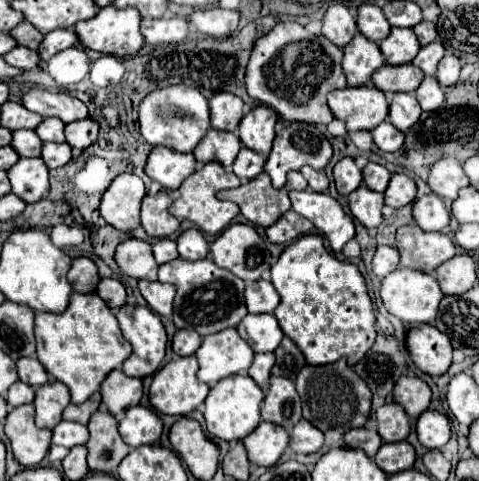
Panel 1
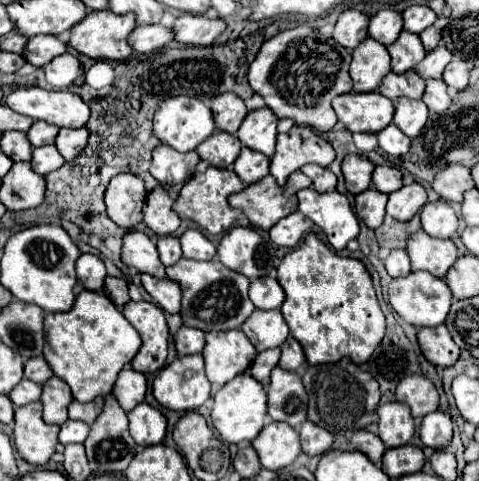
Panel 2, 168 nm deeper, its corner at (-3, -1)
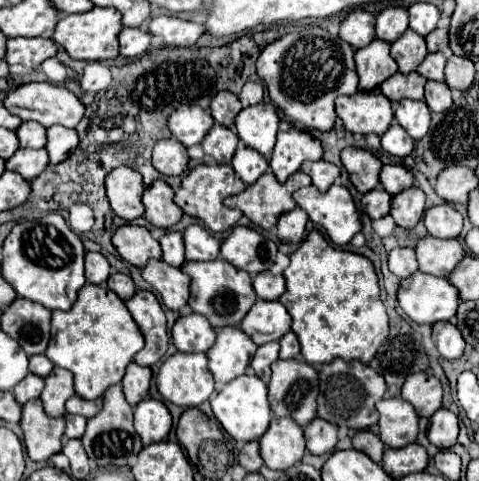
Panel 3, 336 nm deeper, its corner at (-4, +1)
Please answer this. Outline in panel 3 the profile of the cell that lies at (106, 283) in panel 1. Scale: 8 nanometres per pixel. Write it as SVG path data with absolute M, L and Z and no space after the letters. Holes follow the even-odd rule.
M112 273L112 275L108 277L106 285L108 285L120 299L124 299L124 301L130 299L130 297L136 293L132 277L130 277L130 275L124 275L124 273Z

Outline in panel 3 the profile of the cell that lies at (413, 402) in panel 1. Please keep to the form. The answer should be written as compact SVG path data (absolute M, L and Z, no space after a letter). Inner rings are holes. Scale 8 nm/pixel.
M414 373L404 381L402 399L410 401L420 417L430 419L442 407L442 385L434 375Z

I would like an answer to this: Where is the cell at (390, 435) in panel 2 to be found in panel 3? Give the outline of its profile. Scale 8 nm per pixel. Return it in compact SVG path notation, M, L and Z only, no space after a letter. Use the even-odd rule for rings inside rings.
M382 399L376 405L380 413L380 439L386 447L404 447L416 441L418 415L404 399Z

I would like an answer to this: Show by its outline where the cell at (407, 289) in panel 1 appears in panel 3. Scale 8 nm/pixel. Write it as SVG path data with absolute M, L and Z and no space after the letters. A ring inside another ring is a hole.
M416 271L402 279L398 301L404 313L416 323L450 321L458 311L458 289L444 277Z

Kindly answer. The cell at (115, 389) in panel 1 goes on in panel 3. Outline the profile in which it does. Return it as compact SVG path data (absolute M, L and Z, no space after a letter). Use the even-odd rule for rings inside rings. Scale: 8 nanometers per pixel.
M136 363L128 365L126 375L122 379L122 385L124 385L126 401L130 401L132 407L136 407L142 399L148 397L150 381L152 381L152 369L150 367L142 367Z

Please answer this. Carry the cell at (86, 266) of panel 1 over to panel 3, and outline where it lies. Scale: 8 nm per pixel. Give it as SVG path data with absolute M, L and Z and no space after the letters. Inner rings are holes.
M86 253L86 279L88 283L100 285L110 275L110 263L102 253Z

